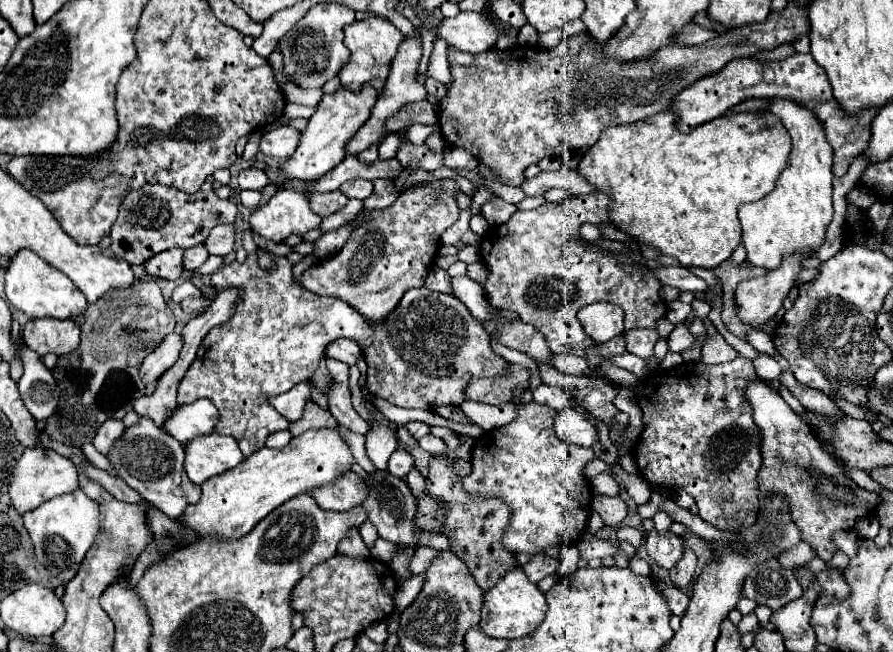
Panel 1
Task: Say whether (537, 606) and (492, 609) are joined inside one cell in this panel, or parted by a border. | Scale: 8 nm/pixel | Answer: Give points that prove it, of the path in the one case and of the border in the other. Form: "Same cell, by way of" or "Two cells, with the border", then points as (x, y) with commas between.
Same cell, by way of (532, 599)

